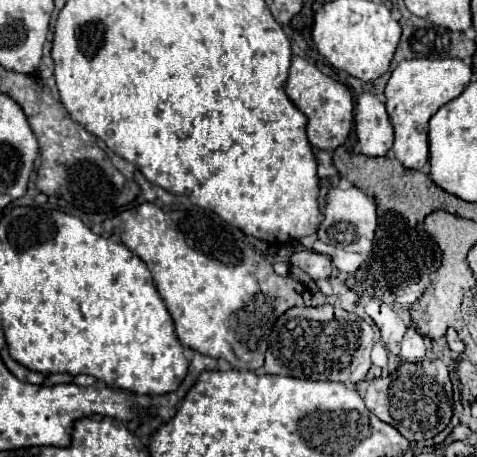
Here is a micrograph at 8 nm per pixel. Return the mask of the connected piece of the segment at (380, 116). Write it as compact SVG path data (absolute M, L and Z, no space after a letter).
M363 93L357 99L355 133L361 145L361 153L367 157L381 157L393 145L393 127L385 105L373 93Z

